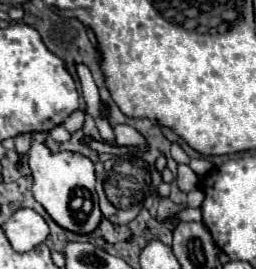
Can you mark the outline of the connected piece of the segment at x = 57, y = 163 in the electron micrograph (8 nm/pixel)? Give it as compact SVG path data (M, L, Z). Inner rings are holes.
M35 133L29 149L33 195L61 227L87 235L99 225L103 217L95 193L95 165L89 157L81 153L71 153L71 151L51 153L45 145L45 137L47 137L45 133Z

